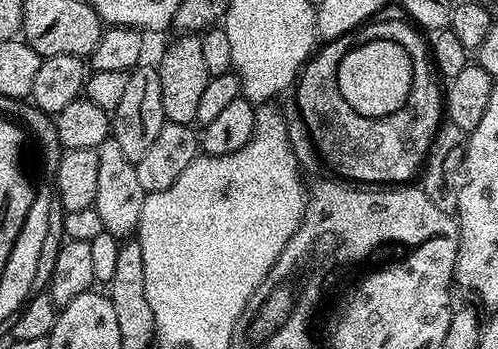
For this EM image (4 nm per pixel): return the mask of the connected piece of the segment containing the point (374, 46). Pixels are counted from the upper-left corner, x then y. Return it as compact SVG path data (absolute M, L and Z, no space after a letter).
M372 37L368 43L358 45L346 53L338 65L338 87L346 97L346 105L362 117L385 119L404 107L412 88L414 59L392 37Z

